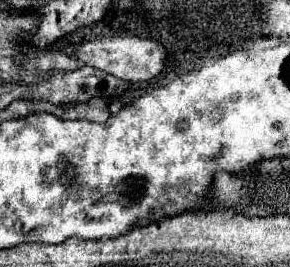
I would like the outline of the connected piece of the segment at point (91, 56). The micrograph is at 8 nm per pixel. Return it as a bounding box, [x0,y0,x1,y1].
[76,36,166,82]

